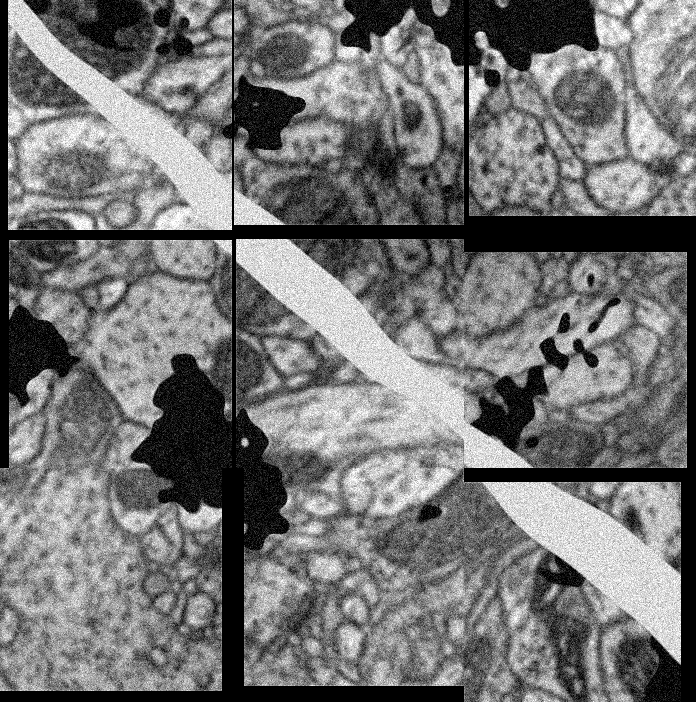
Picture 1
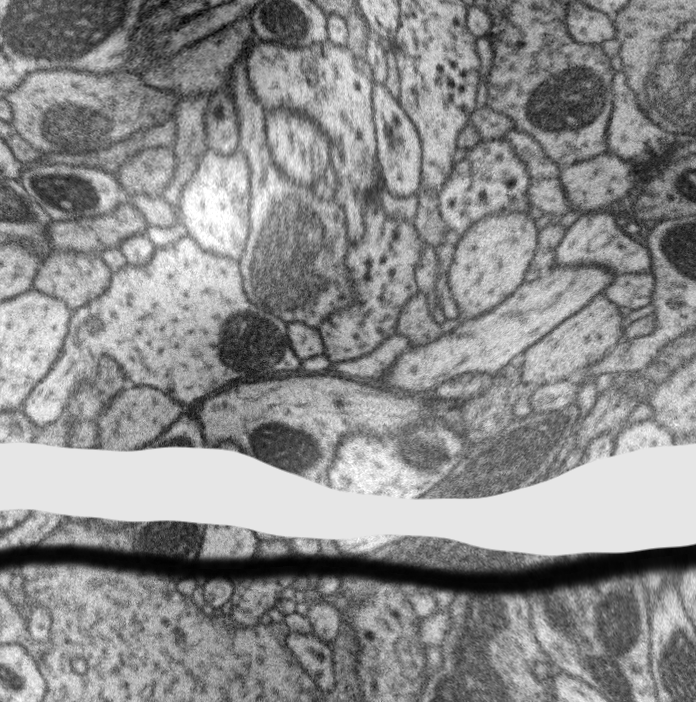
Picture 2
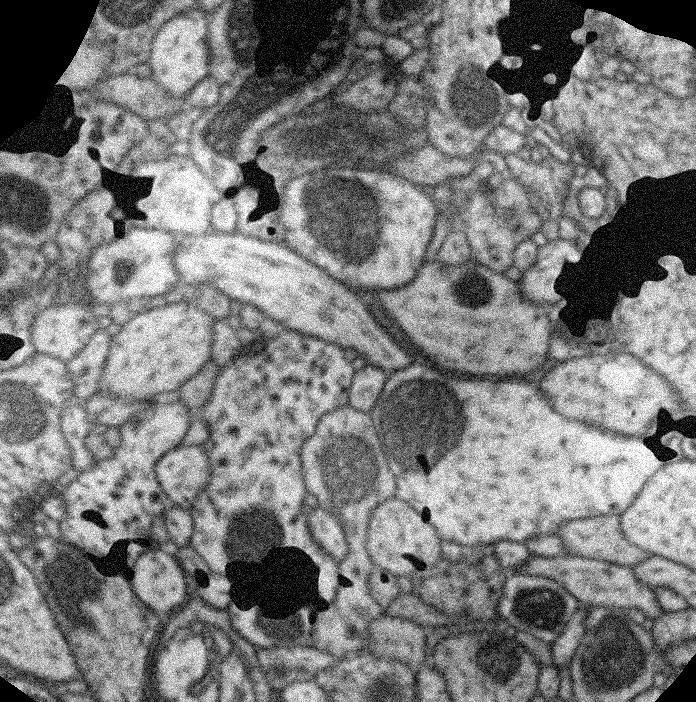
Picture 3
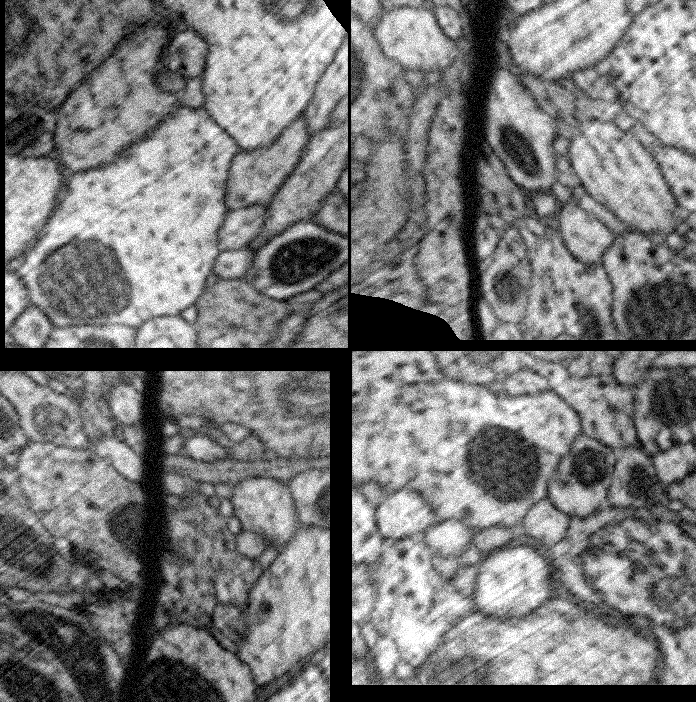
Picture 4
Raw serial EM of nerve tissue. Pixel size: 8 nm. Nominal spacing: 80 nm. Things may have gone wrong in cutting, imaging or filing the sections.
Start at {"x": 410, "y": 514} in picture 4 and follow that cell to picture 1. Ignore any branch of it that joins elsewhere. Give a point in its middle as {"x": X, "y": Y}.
{"x": 418, "y": 131}

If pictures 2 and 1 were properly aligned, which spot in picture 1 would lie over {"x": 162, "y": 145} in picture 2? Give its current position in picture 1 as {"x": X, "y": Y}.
{"x": 136, "y": 196}

